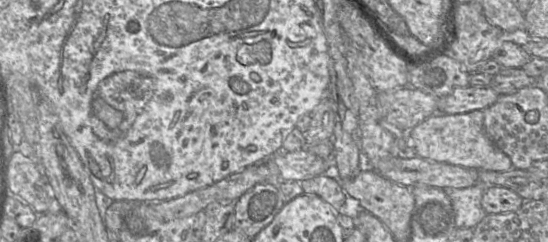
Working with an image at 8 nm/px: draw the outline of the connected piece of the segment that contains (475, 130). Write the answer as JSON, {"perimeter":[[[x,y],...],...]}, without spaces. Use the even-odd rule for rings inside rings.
{"perimeter":[[[483,110],[451,115],[435,113],[406,134],[409,134],[411,141],[411,152],[424,159],[495,172],[513,168],[511,159],[486,134]]]}

